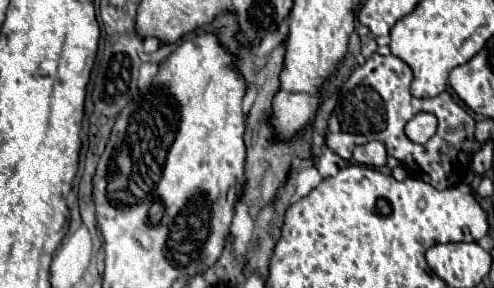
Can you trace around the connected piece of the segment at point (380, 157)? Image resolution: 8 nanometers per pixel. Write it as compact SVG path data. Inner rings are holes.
M372 141L366 145L360 145L354 149L352 159L360 165L368 165L368 167L384 167L386 165L386 147L384 143Z

